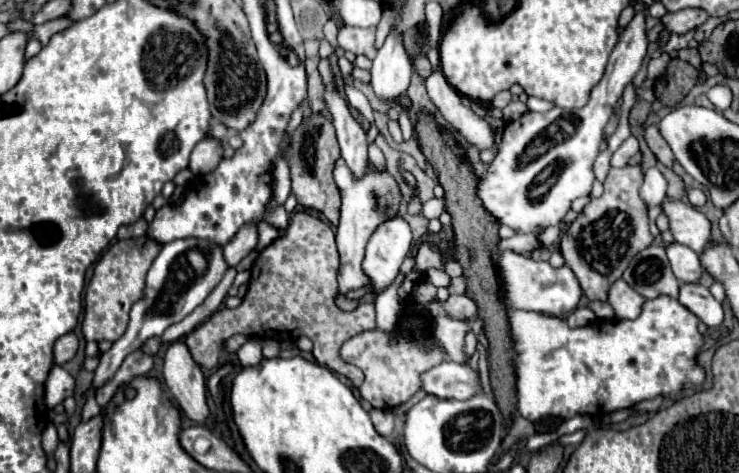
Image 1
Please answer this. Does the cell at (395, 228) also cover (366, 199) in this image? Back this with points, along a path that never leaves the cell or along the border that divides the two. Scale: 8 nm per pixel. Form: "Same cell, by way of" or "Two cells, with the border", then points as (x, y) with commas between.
Two cells, with the border (369, 288), (368, 278), (365, 278), (362, 271), (366, 247), (374, 231), (382, 223), (399, 216)

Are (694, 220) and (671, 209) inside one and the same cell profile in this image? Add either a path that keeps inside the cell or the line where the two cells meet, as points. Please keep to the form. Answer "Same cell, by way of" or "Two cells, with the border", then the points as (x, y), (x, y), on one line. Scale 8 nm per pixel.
Same cell, by way of (684, 209)

